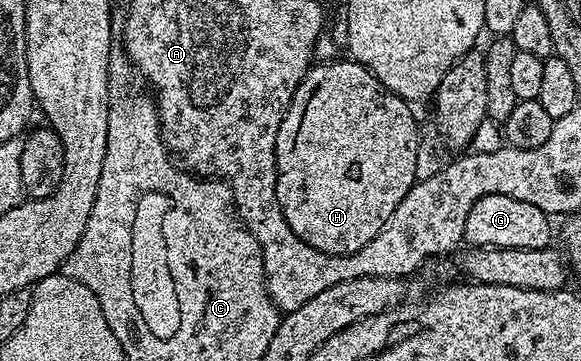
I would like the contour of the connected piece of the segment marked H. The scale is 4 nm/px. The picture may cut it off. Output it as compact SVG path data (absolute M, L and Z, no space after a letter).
M359 61L324 62L321 66L319 63L306 72L306 76L292 94L276 137L278 204L282 208L282 216L286 216L286 224L290 224L290 228L294 228L294 236L298 236L303 242L310 244L310 248L318 248L318 252L353 254L366 248L366 244L370 244L370 240L374 240L374 236L378 236L378 232L382 232L384 225L394 216L394 208L398 208L398 204L402 204L402 196L406 196L406 192L410 192L410 188L418 181L416 165L422 139L420 139L420 130L416 127L416 118L412 115L412 110L413 107L409 103L394 92L387 90L365 66L360 65Z

